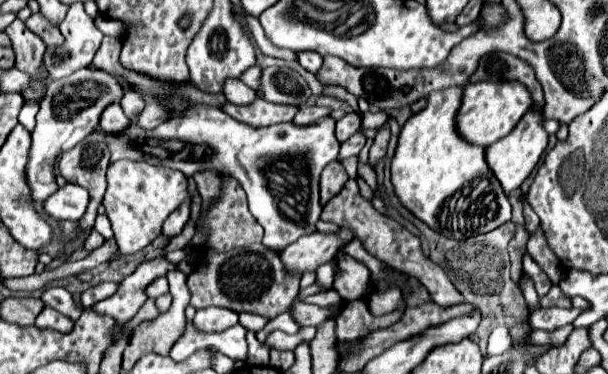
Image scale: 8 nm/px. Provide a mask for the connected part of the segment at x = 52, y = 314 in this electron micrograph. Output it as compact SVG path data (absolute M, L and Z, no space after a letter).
M43 307L43 311L37 315L37 321L35 321L37 327L49 327L49 329L55 329L55 331L61 331L61 333L67 333L73 329L75 321L71 321L71 317L63 317L59 311L51 309L51 307Z

